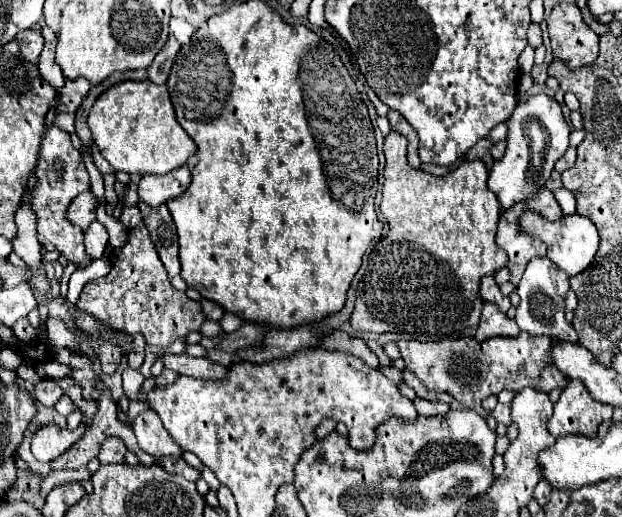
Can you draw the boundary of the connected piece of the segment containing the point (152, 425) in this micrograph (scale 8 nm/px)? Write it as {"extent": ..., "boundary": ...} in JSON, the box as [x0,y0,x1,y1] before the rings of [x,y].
{"extent":[133,411,183,459],"boundary":[[[145,411],[139,413],[133,419],[133,433],[137,437],[139,447],[153,455],[155,459],[163,457],[163,455],[181,455],[183,451],[171,441],[169,433],[165,431],[159,415],[155,411]]]}

